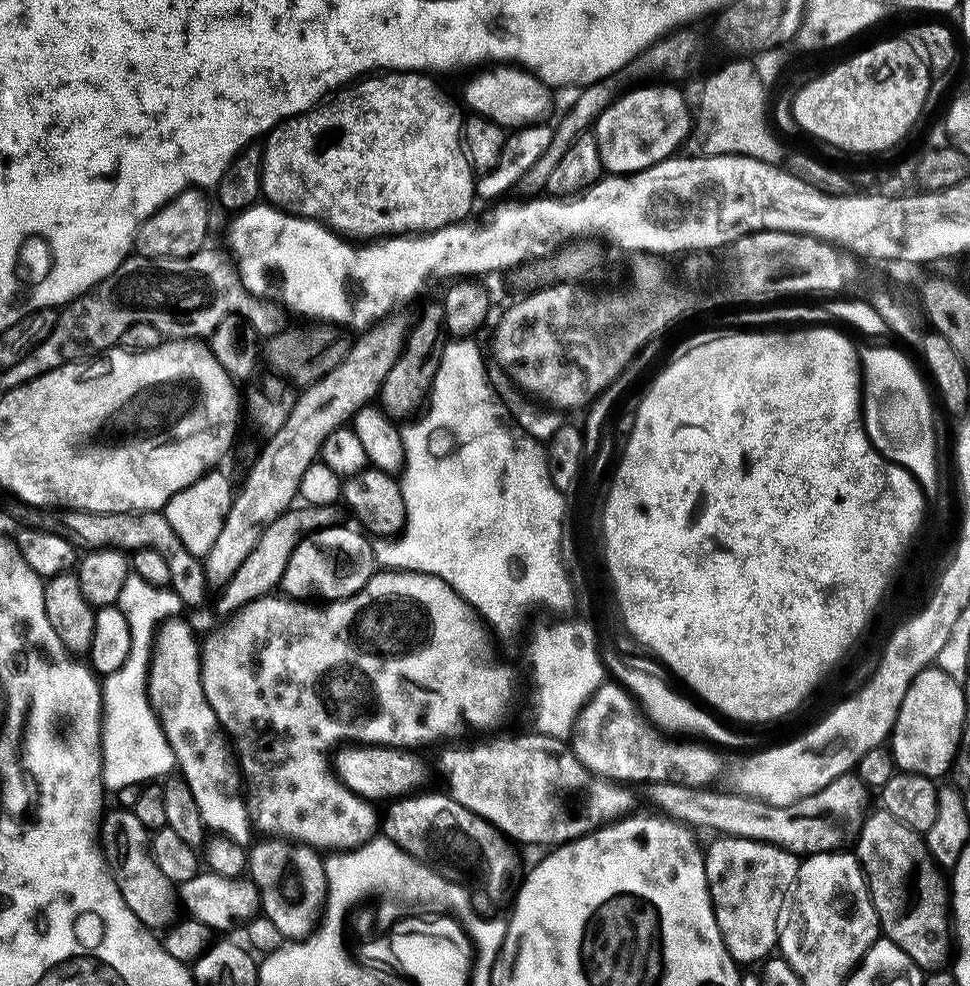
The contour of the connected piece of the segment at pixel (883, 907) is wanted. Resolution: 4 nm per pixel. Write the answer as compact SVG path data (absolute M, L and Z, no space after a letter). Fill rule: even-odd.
M886 811L875 812L861 826L854 852L868 877L868 892L880 919L880 931L921 970L943 969L947 965L944 963L948 960L948 951L954 948L950 935L949 881L945 873L944 876L940 873L941 865L933 859L921 833L898 822Z

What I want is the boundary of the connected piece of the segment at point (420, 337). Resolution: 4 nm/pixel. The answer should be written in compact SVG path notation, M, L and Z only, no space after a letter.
M436 302L425 310L424 317L413 328L411 325L404 342L404 350L394 362L394 366L390 366L390 374L386 374L384 385L380 387L379 403L393 421L401 422L400 420L404 419L407 421L415 417L429 403L432 383L440 365L440 356L444 353L445 340L444 305Z

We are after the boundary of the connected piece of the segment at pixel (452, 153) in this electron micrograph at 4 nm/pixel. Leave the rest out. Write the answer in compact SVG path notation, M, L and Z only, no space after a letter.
M388 70L383 74L361 79L333 95L327 102L321 102L315 108L309 108L308 111L301 112L298 116L290 116L277 124L267 133L263 141L265 144L262 144L262 192L267 203L291 215L302 216L305 220L315 220L344 238L395 238L405 234L427 234L437 232L439 228L446 228L450 224L467 221L468 211L471 210L472 200L474 201L476 196L476 180L462 139L465 117L460 116L461 105L456 105L432 79L431 75L411 70Z

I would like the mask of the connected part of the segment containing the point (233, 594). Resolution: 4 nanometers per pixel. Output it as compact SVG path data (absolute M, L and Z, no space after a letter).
M303 505L300 506L300 509L298 508L289 509L271 523L268 531L261 534L258 546L250 552L245 562L242 562L242 565L235 572L234 578L224 586L218 604L220 607L226 609L226 612L238 610L245 606L245 604L248 604L249 601L267 595L273 589L271 587L277 585L291 554L290 543L288 544L287 540L288 532L293 536L293 541L298 542L317 530L333 527L341 521L339 520L340 512L337 505L328 505L326 507Z

